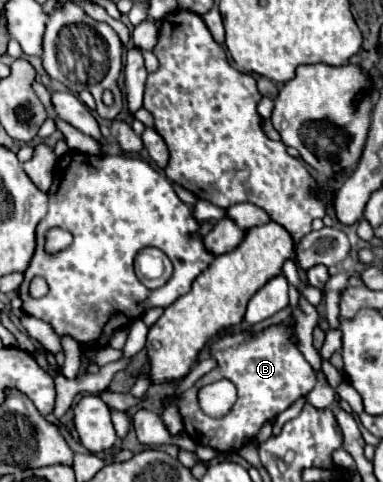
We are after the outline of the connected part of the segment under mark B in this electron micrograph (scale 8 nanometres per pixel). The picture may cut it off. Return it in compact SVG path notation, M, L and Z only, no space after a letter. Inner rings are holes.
M286 323L272 325L258 333L242 331L226 335L212 345L212 357L216 357L218 365L210 373L206 373L192 389L174 399L180 407L184 431L188 433L188 437L198 445L210 445L220 453L234 453L248 445L266 421L286 411L298 397L304 397L316 385L316 375L310 365L306 365L302 353L294 349ZM220 379L228 379L236 385L238 399L224 417L214 419L198 407L198 391L204 385Z

